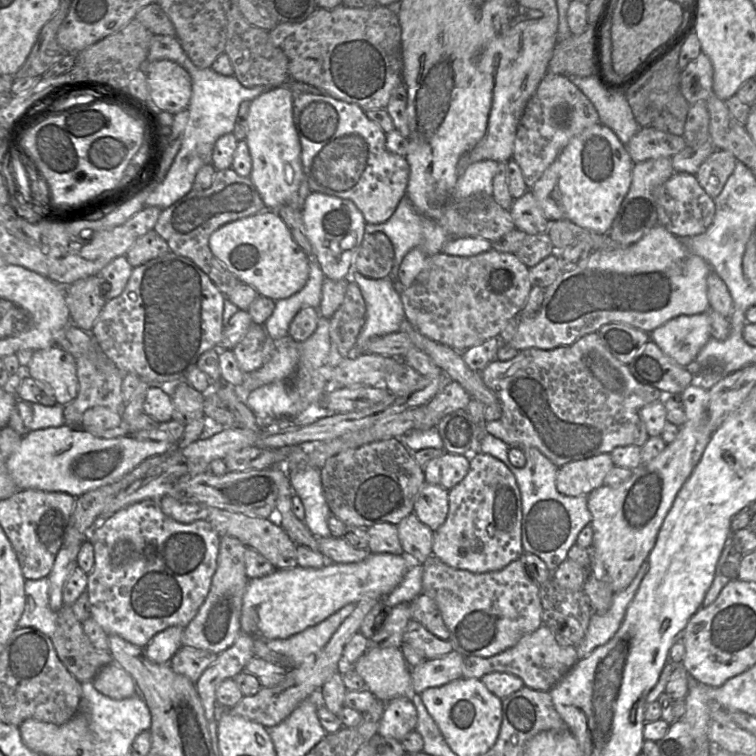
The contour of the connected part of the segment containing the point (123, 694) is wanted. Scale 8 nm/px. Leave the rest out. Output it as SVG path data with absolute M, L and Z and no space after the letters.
M115 663L103 667L92 682L97 691L112 699L121 700L139 694L133 678Z

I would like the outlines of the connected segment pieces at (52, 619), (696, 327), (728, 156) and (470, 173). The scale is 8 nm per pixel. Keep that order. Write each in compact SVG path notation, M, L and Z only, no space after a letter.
M48 578L26 579L24 591L25 607L17 628L34 628L51 638L56 629L57 613L49 606Z
M708 313L679 315L654 329L650 339L675 363L686 367L711 336Z
M714 150L700 165L695 176L700 186L711 198L716 198L723 191L735 169L736 162L731 152Z
M482 160L471 164L457 182L454 200L463 200L476 193L493 194L493 179L498 162Z

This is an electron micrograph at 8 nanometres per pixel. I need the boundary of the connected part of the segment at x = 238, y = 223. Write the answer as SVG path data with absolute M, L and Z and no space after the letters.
M273 210L224 224L211 234L209 248L241 282L274 301L288 298L304 287L313 259L296 243L282 218Z

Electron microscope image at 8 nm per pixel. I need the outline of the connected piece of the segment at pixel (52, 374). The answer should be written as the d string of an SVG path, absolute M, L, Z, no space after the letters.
M57 345L34 351L30 363L23 370L48 387L58 405L64 407L77 396L76 360Z

